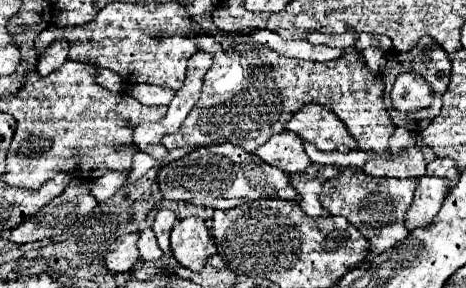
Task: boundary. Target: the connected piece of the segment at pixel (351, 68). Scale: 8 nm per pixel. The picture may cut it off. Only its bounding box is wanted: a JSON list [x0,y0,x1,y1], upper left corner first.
[162,35,426,177]

